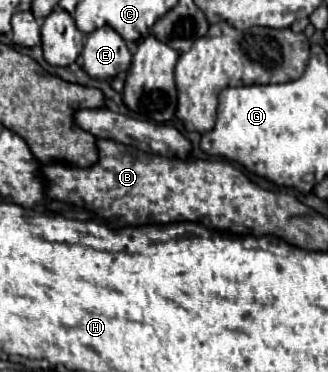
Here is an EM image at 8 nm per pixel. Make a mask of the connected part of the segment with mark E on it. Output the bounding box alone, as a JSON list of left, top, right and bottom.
[82,27,132,79]

